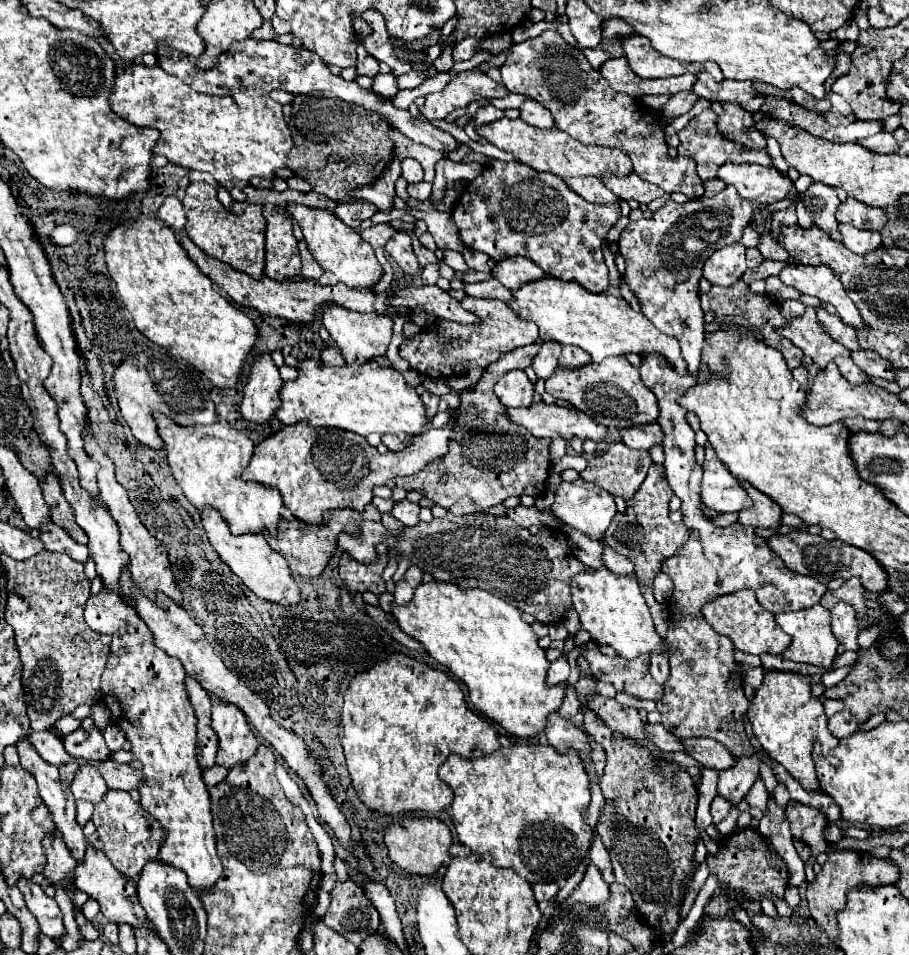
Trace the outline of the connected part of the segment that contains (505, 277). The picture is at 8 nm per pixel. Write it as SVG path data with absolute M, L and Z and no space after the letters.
M510 257L498 261L492 273L494 279L498 279L510 291L518 291L522 283L532 283L534 279L546 279L546 273L526 257Z

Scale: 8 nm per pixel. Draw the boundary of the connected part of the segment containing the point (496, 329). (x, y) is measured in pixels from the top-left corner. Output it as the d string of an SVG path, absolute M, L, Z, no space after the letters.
M466 297L462 301L462 307L476 313L482 319L482 323L460 325L454 321L438 319L434 325L426 327L418 337L404 341L400 345L400 355L418 373L434 379L444 379L474 367L488 367L508 351L533 344L539 338L539 328L536 323L518 319L518 315L514 315L514 311L510 311L510 305L504 301Z

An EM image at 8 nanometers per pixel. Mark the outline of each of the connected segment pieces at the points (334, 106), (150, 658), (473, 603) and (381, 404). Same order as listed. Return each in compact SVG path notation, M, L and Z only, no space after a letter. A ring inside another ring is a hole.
M296 95L288 127L292 131L294 147L288 153L286 165L294 175L306 179L316 193L338 203L352 203L352 191L372 185L394 157L390 123L376 111L346 107L346 101L340 99ZM300 113L304 113L304 117Z
M102 589L100 593L92 595L86 601L84 619L92 631L108 633L112 637L110 663L106 663L106 671L100 679L100 701L110 709L110 723L118 725L130 741L134 759L142 763L144 779L138 787L138 793L142 797L140 805L152 819L160 823L166 835L158 859L166 865L182 869L188 875L188 883L192 889L210 889L222 875L222 861L216 853L210 795L202 781L202 769L196 763L196 715L184 689L186 671L178 659L166 655L166 651L154 645L152 633L148 631L146 623L142 623L136 611L114 591Z
M430 581L416 587L414 597L406 607L394 603L392 615L404 633L420 641L438 663L448 667L460 681L466 683L470 701L476 705L476 709L492 721L500 723L508 733L522 739L532 739L544 733L548 717L560 711L566 695L566 683L552 687L546 685L546 671L550 667L546 649L538 645L538 637L532 631L532 625L522 619L522 613L514 605L494 597L484 589L460 589L454 583Z
M306 359L298 365L298 373L298 379L284 383L280 393L282 407L276 411L276 419L284 425L306 421L310 427L338 427L366 437L370 433L418 435L432 421L420 395L404 381L404 375L376 361L354 369L348 365L326 367L320 361Z

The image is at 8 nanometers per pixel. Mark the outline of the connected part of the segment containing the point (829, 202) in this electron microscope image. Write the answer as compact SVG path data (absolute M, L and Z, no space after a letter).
M814 183L806 193L800 195L800 201L796 205L798 225L804 229L816 225L830 237L842 241L842 233L838 231L838 219L836 219L838 207L840 199L836 197L836 191L824 183Z

